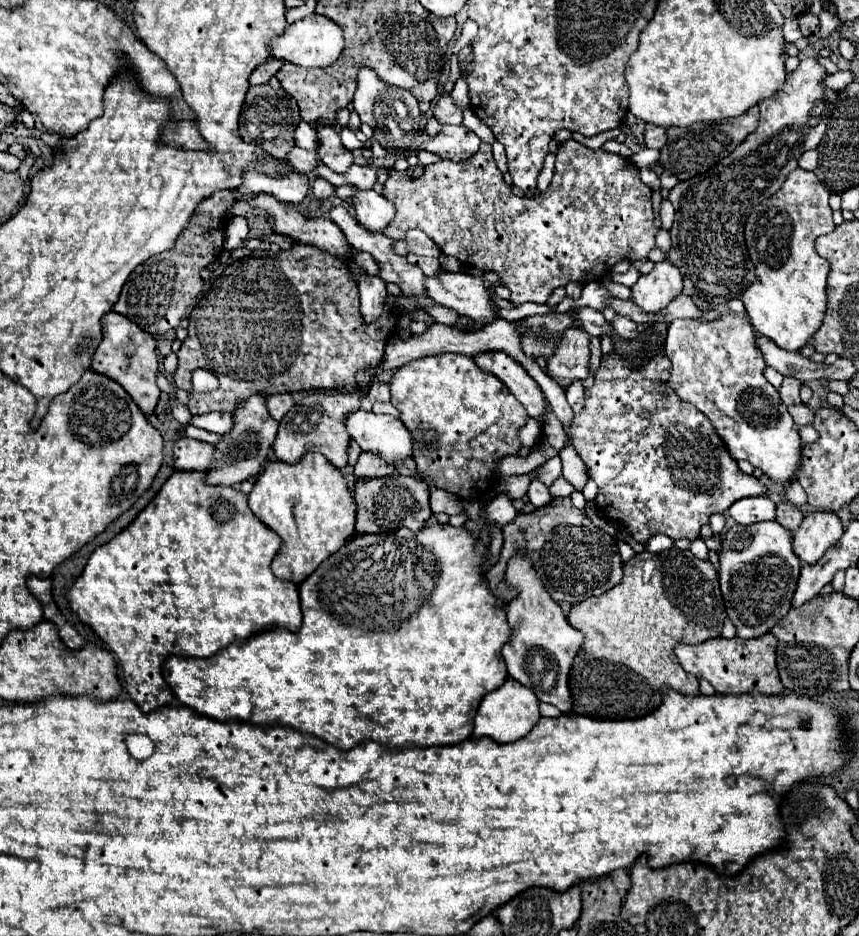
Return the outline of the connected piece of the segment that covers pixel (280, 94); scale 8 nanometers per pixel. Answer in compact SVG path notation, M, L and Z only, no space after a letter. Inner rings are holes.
M270 84L248 88L242 114L240 114L240 136L244 138L244 142L262 144L266 152L284 160L290 148L294 146L294 132L298 122L300 122L298 102L294 102L294 98L284 88L274 90Z

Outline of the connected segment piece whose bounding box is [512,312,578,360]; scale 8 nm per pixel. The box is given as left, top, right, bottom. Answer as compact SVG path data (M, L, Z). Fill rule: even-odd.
M542 314L542 316L526 316L522 320L512 322L518 330L518 336L522 340L522 352L536 360L544 358L550 360L556 346L562 340L562 334L566 326L578 326L570 314Z

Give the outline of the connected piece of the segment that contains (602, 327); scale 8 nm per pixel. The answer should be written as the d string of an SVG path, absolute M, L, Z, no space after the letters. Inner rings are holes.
M576 308L570 310L570 314L580 322L580 326L590 334L590 336L604 336L604 334L614 334L612 326L604 320L602 312L594 308Z

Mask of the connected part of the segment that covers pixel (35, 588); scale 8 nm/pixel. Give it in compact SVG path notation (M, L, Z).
M30 576L26 582L28 590L40 600L40 604L46 608L46 618L54 620L54 612L56 612L56 604L52 600L52 580L50 578L38 578L38 576Z

